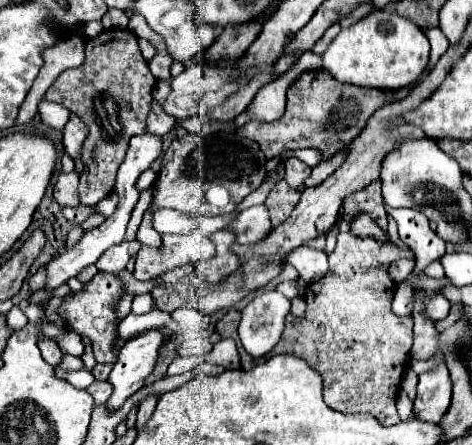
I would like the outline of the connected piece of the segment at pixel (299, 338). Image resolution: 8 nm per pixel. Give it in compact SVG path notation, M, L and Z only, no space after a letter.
M372 181L362 193L348 195L338 217L336 249L328 257L328 273L308 283L304 301L304 317L290 315L290 323L282 333L280 343L270 355L288 353L304 359L324 381L324 401L328 407L340 413L370 413L384 427L398 425L396 395L413 344L413 320L411 316L398 317L391 309L393 282L388 275L390 263L402 257L412 257L410 251L390 243L374 241L374 237L354 237L350 229L350 213L366 209L374 223L386 231L386 209L380 193L382 183Z

